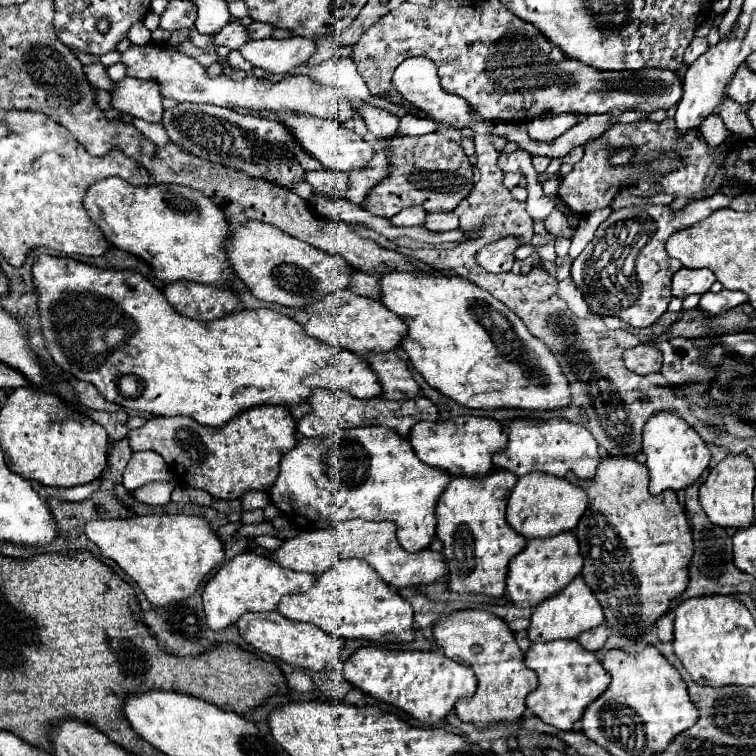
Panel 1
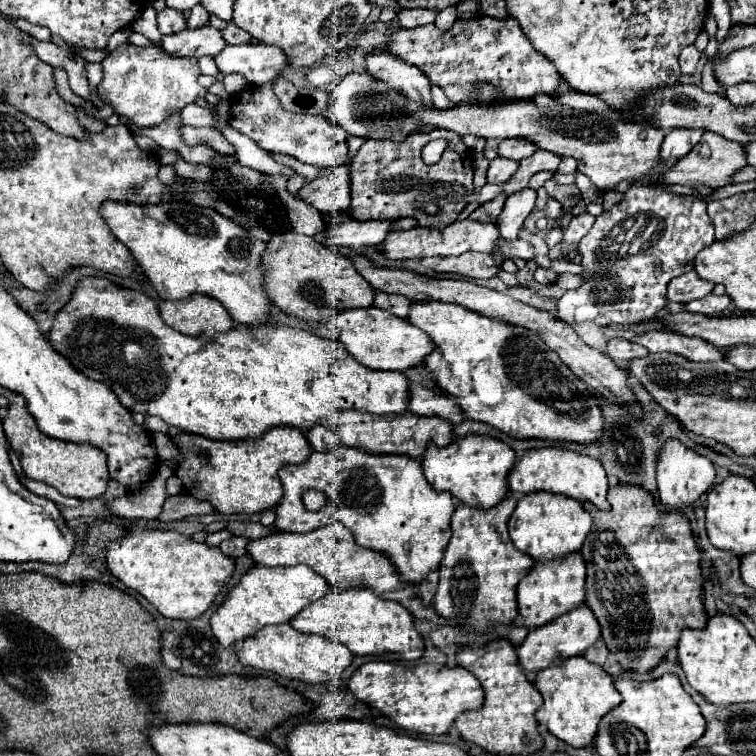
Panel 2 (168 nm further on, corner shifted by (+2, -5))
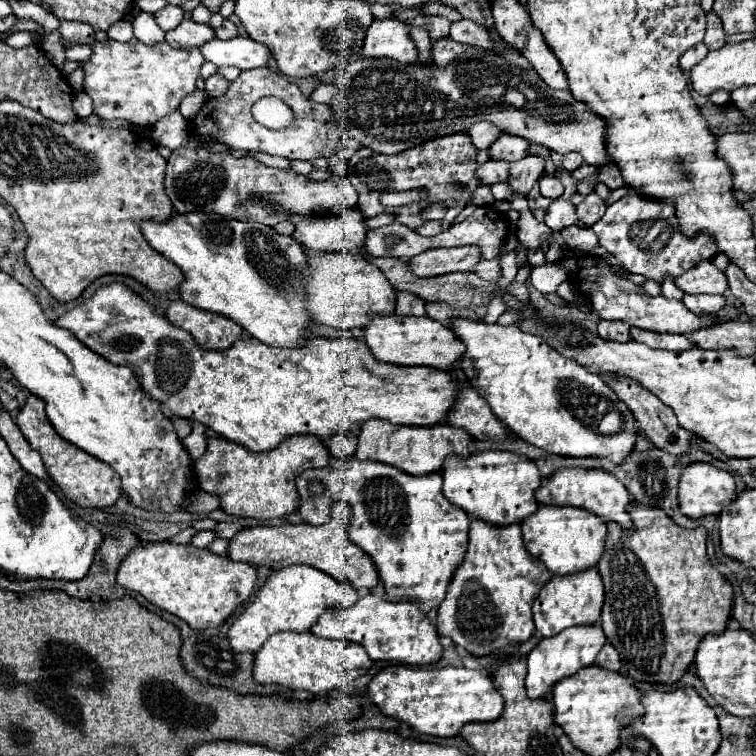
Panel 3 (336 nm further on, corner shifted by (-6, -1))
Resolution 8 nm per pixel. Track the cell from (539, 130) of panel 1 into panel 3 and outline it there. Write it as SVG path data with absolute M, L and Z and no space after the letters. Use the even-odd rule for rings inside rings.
M502 134L494 146L488 148L490 160L506 160L506 162L516 162L522 160L528 154L528 142L522 140L520 136L512 134Z

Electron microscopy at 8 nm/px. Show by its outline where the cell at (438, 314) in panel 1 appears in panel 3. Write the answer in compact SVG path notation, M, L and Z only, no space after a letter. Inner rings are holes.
M460 318L452 330L466 344L466 354L458 360L464 374L474 380L476 390L488 400L494 414L516 436L558 456L608 458L616 466L626 462L634 450L638 428L628 406L616 398L616 392L600 376L586 372L574 360L554 352L544 338L522 332L516 324L500 326ZM616 406L622 414L622 430L604 436L598 432L598 424Z

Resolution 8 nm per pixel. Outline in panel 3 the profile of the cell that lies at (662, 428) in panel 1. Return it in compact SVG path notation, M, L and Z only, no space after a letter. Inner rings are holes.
M692 464L682 472L682 482L678 488L678 500L680 500L680 510L692 520L698 520L702 516L718 516L732 500L736 498L736 484L734 476L726 470L714 468L710 464Z

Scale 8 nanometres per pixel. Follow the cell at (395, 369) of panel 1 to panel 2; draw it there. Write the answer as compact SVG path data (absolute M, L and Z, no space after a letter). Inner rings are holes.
M408 380L408 410L412 414L440 416L452 424L462 422L464 414L458 404L438 390L428 390L416 380Z

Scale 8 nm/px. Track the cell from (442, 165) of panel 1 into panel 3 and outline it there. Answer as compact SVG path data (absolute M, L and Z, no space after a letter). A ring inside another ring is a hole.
M450 134L442 136L424 144L418 144L402 154L396 156L384 156L384 154L374 154L372 150L360 148L354 152L348 164L348 178L352 186L358 192L358 208L362 216L376 216L384 208L380 204L380 194L382 192L402 192L402 190L416 190L416 188L426 188L430 194L428 202L442 200L448 204L448 212L440 222L424 222L420 218L420 206L422 204L412 204L412 206L400 206L400 208L388 208L386 212L394 214L402 224L408 224L412 230L416 230L422 236L436 236L452 226L452 220L462 212L462 208L468 204L472 190L480 184L474 178L474 170L478 168L476 164L476 150L470 146L470 136L468 134Z

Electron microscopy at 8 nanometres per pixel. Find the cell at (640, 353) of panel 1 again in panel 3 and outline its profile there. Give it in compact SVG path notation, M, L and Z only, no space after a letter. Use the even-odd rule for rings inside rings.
M600 320L596 332L606 338L606 340L614 340L614 342L628 342L632 340L630 338L630 326L628 324L622 324L622 322L606 322L606 320Z

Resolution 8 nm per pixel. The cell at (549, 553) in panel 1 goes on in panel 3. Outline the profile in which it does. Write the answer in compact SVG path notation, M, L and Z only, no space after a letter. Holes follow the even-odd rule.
M584 570L584 574L572 574L566 578L554 576L550 584L546 584L536 602L534 602L534 624L536 630L544 638L552 638L560 634L564 628L570 626L586 626L586 624L600 624L604 604L604 586L598 570Z

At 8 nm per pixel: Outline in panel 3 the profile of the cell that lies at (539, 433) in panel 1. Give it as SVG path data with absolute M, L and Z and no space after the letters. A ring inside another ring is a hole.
M560 470L552 478L542 482L542 486L536 490L536 498L540 504L546 506L584 508L590 514L602 518L606 524L614 522L624 530L632 530L632 520L628 514L632 498L628 490L622 486L622 482L604 470Z

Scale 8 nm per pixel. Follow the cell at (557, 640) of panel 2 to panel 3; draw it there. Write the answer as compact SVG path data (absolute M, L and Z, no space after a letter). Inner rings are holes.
M572 626L570 630L562 630L558 638L544 638L528 656L528 676L526 676L526 690L530 698L546 698L550 696L552 688L576 674L580 668L592 666L598 652L606 644L606 636L600 626Z

